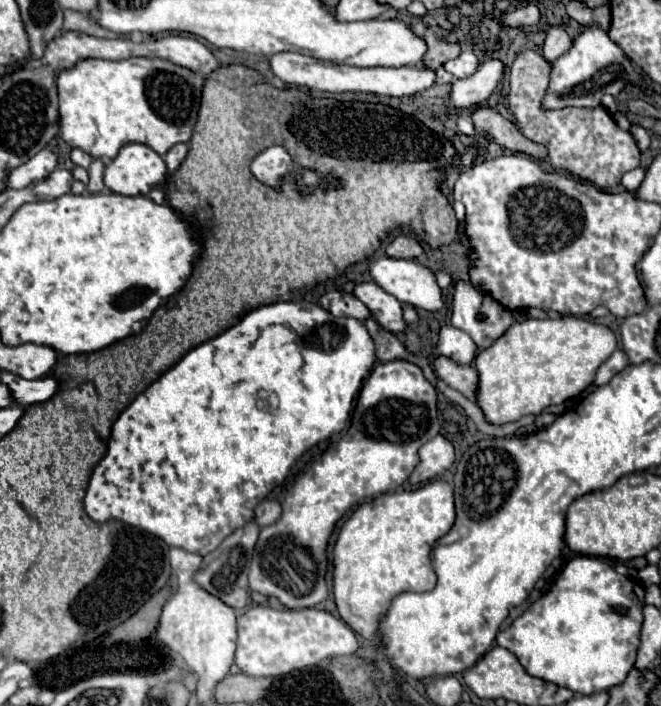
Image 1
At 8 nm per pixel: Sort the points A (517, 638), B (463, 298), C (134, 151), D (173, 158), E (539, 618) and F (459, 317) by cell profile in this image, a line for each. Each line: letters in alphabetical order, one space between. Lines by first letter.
A E
B F
C
D

